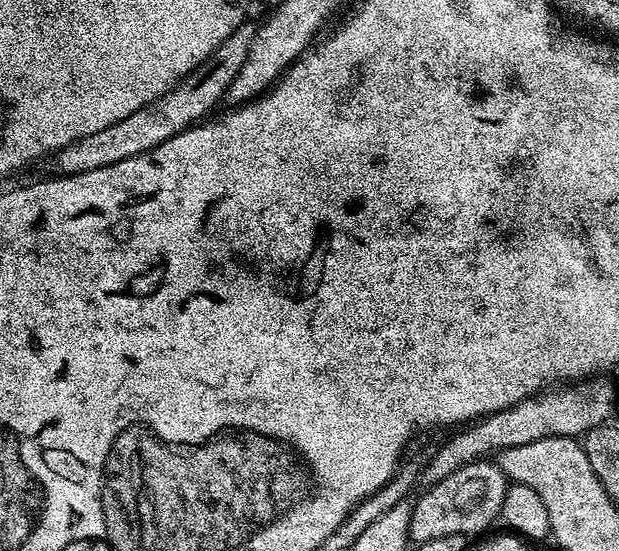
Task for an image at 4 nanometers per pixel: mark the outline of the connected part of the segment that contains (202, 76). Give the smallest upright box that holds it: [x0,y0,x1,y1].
[53,22,255,176]

